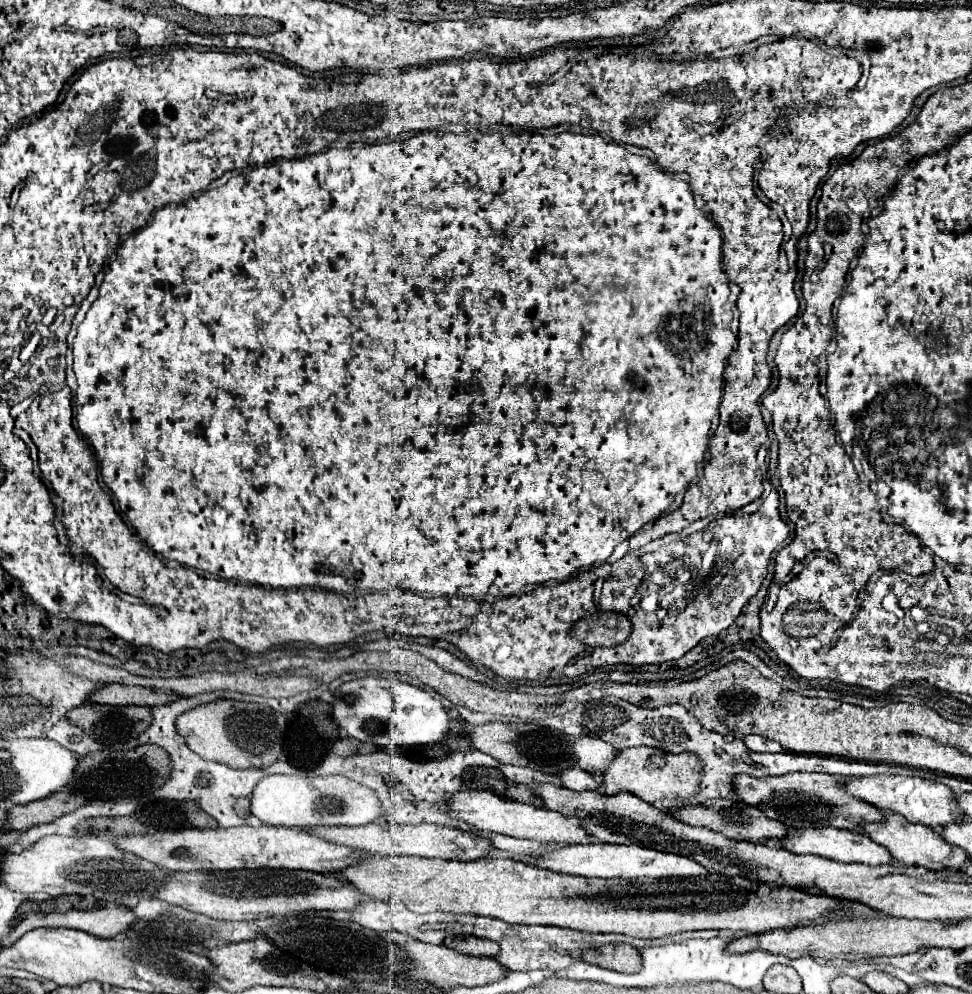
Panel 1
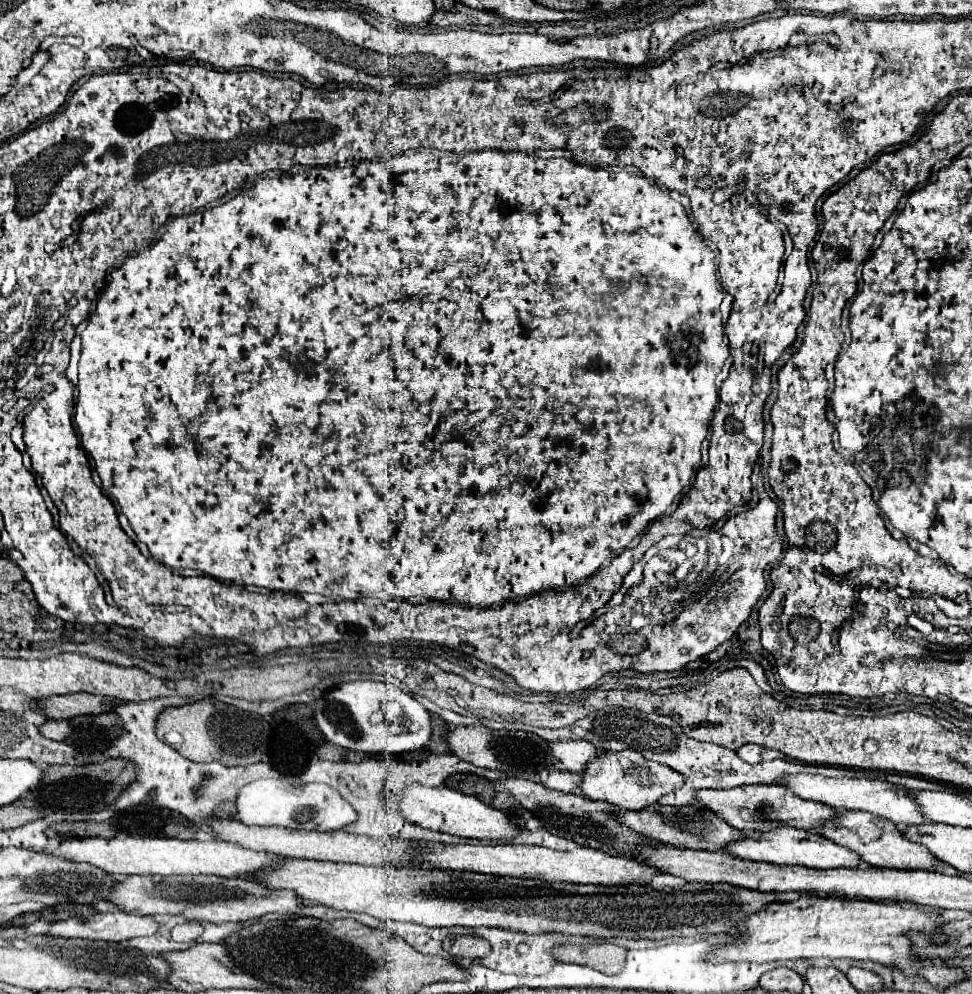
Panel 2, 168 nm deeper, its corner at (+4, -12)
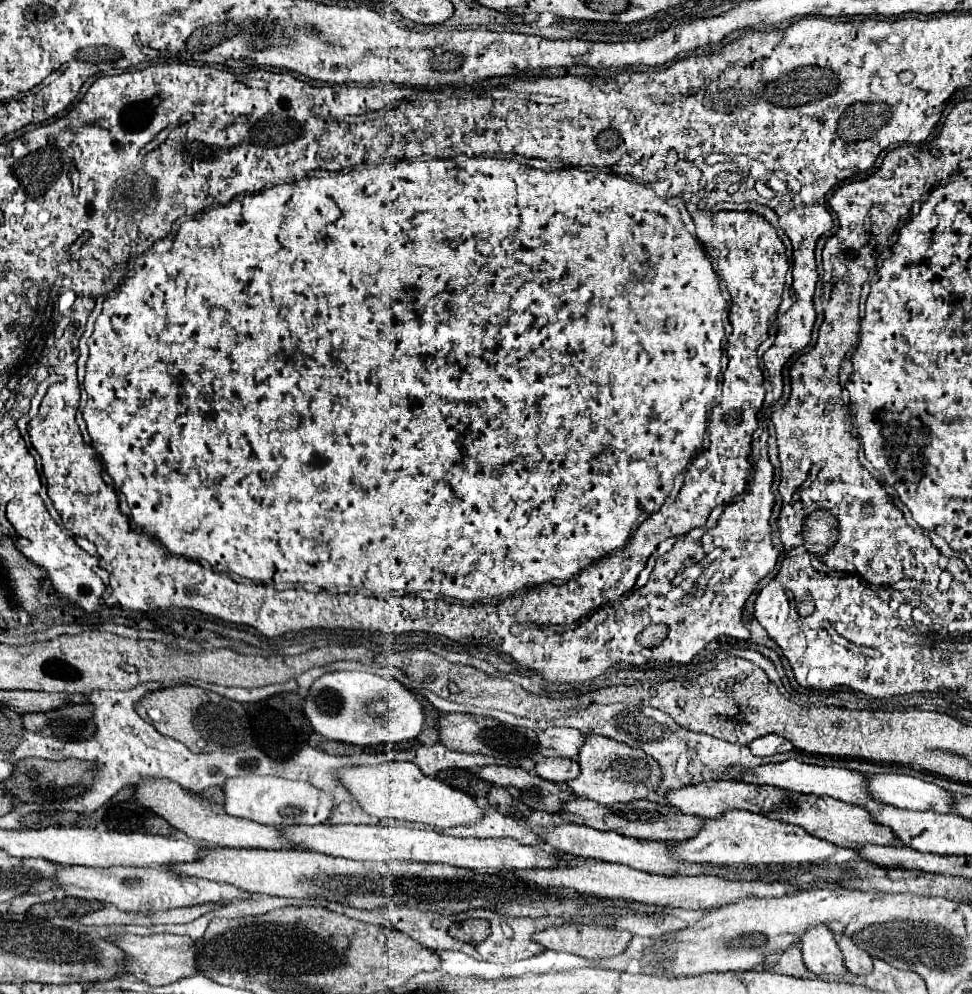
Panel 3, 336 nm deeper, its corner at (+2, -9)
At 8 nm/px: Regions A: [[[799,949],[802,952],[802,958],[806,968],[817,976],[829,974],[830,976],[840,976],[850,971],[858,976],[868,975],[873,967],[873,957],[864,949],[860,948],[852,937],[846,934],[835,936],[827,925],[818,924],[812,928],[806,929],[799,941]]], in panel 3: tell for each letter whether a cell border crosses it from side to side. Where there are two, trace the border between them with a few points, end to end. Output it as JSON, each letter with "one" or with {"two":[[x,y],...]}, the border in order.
{"A":{"two":[[835,936],[834,938],[841,953],[843,964],[847,970]]}}

